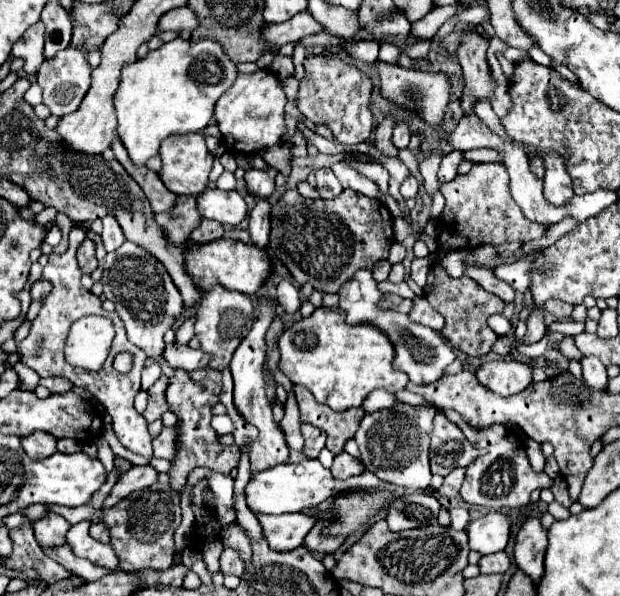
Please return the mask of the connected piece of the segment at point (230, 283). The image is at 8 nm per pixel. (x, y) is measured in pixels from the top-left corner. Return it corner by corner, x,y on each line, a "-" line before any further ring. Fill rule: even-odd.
189,239
183,249
183,261
187,275
191,275
193,283
201,289
201,295
205,295
205,291
209,291
209,287
215,285
221,285
229,291
241,291
253,295
267,279
271,269
271,261
265,251
257,249
255,245
251,247
251,243
241,243
233,239
217,239
211,243
193,243

